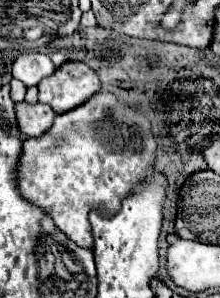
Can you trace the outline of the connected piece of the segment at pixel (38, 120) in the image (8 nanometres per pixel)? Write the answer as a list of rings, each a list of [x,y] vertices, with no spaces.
[[[18,103],[16,105],[16,117],[18,117],[18,127],[22,129],[22,133],[26,133],[26,137],[40,137],[42,133],[46,133],[54,121],[54,111],[50,109],[50,105],[28,105],[28,103]]]

